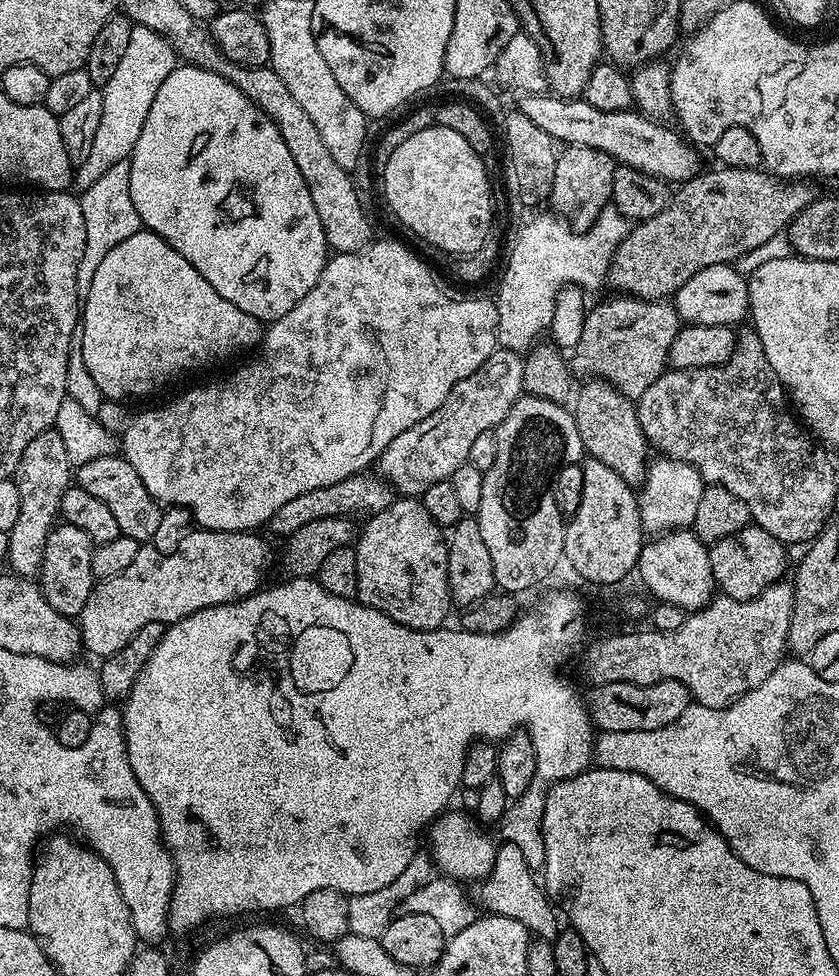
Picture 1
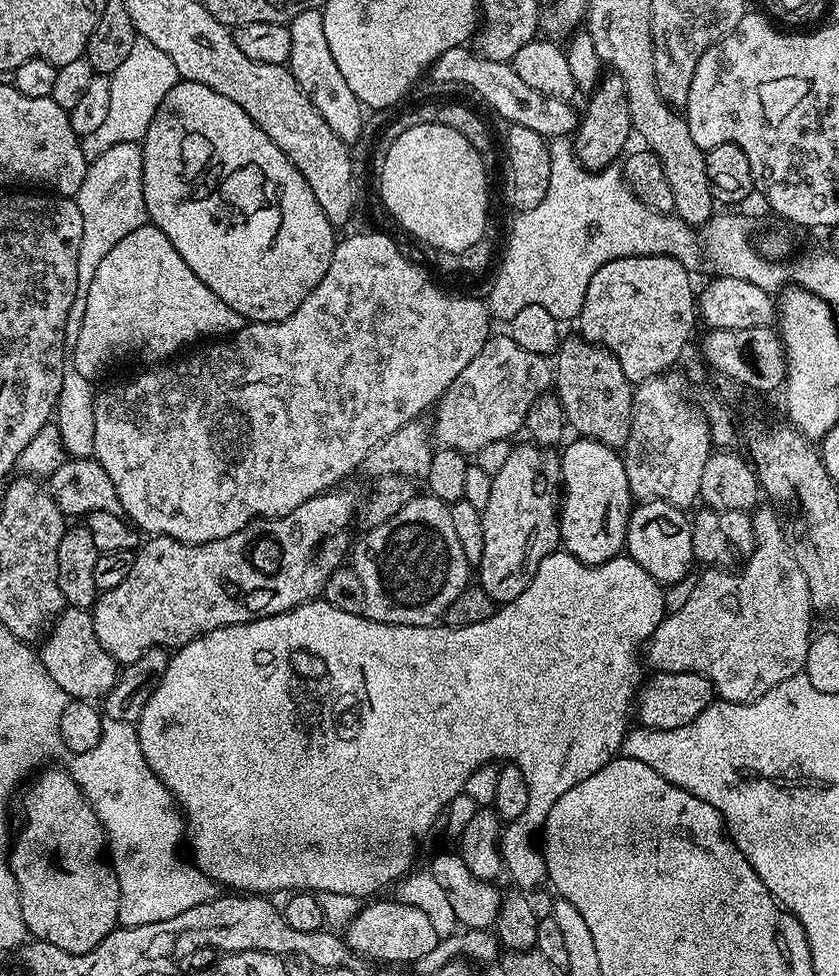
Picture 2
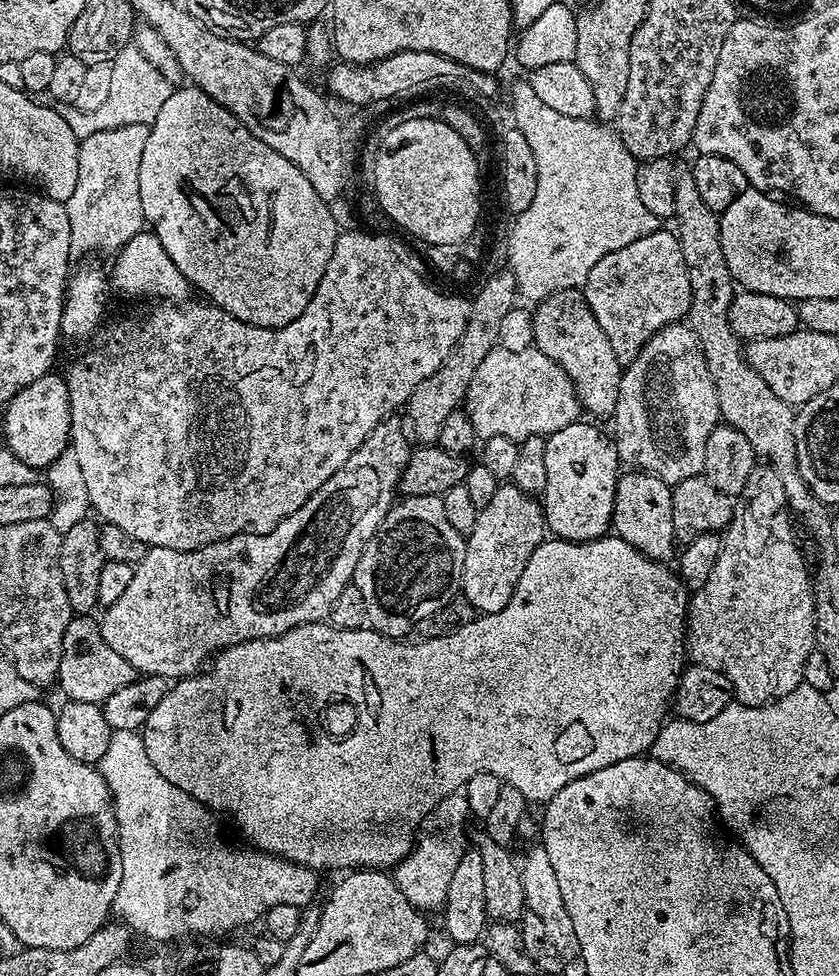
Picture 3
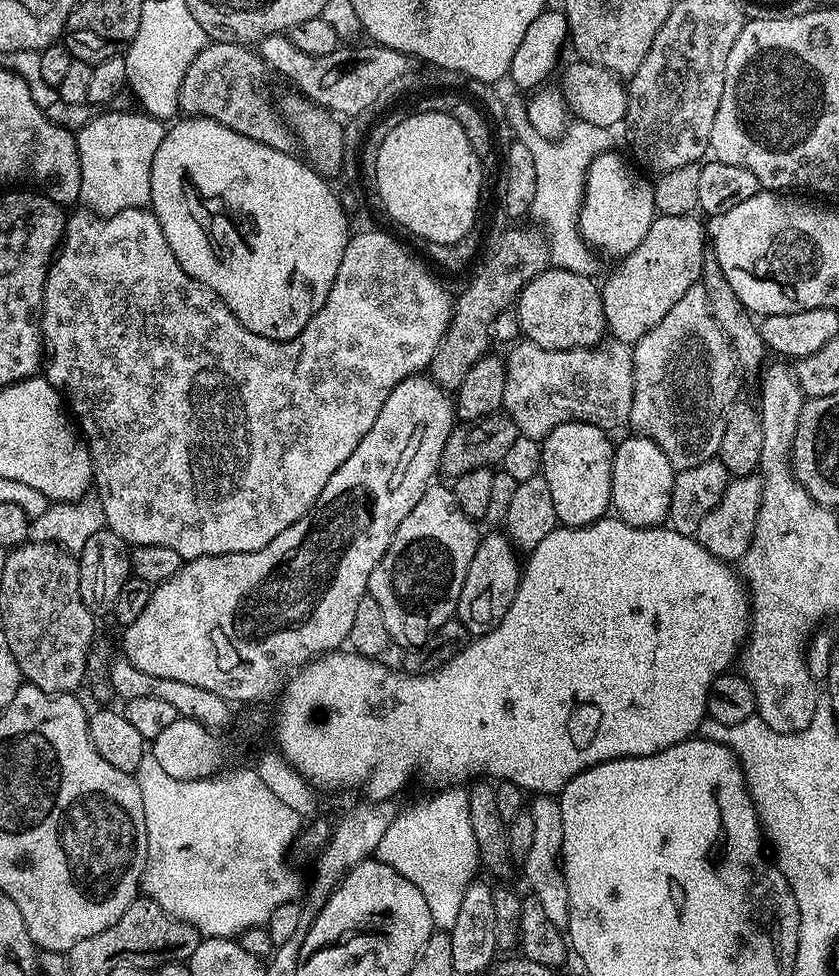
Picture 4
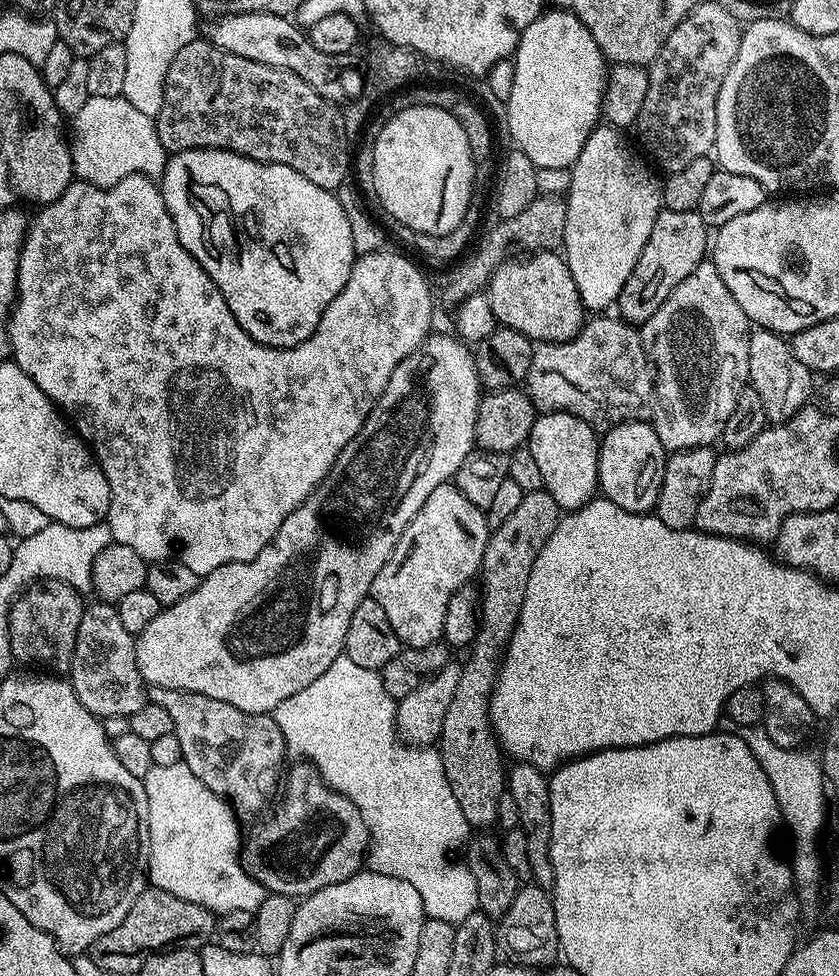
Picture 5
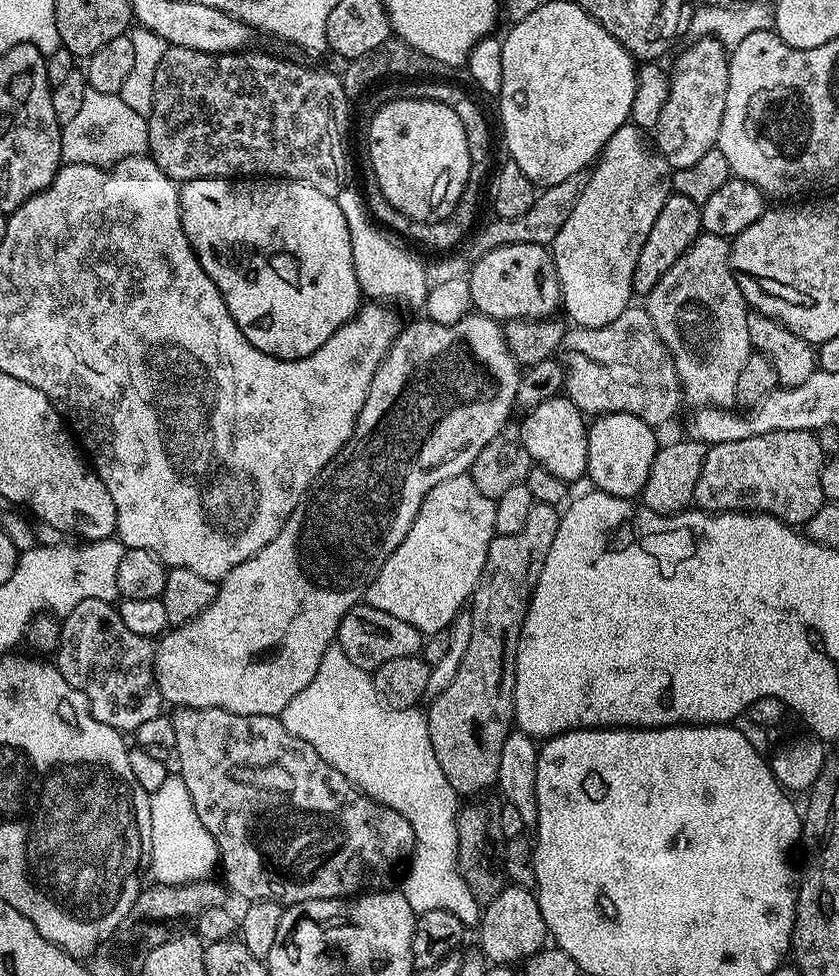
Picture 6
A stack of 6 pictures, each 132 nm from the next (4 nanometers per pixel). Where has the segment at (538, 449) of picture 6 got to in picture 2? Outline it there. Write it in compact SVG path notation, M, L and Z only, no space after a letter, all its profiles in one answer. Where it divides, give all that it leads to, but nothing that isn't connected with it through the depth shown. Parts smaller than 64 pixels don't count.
M597 440L573 441L565 452L559 453L562 507L558 515L562 548L583 564L605 564L625 551L628 516L634 507L624 457L617 449Z

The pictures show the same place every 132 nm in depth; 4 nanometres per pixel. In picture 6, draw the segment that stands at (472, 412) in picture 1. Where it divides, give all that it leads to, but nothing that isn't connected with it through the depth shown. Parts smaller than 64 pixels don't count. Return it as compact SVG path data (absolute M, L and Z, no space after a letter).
M630 306L606 326L572 326L564 333L562 363L564 392L589 417L606 412L640 416L642 422L661 426L682 405L680 379L670 350L658 338L647 307Z

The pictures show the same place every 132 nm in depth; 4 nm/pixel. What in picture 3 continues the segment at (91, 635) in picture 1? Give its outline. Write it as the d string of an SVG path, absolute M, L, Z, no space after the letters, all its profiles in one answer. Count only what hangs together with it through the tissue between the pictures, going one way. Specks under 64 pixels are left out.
M385 422L377 426L367 442L351 456L342 470L338 470L331 476L297 512L290 514L278 527L271 528L269 532L239 532L230 538L214 542L210 546L202 546L198 550L190 550L189 552L166 550L165 548L151 549L146 558L142 558L142 562L135 565L132 581L127 586L126 592L122 594L122 598L118 598L118 602L107 605L103 609L104 621L101 619L98 627L104 641L114 650L118 650L118 654L122 654L122 658L126 658L126 662L130 662L130 666L135 668L137 673L148 678L162 676L169 682L179 682L197 675L209 663L210 658L230 646L241 644L247 640L264 640L267 636L281 636L303 624L319 624L327 621L335 613L336 604L344 596L344 591L353 583L352 575L355 574L356 567L359 566L360 559L363 558L364 551L368 548L368 543L372 539L374 539L373 541L377 539L376 531L380 527L382 527L381 529L385 527L394 507L394 501L397 499L396 488L398 492L404 479L404 472L408 469L410 461L409 433L407 431L404 433L398 425L392 423Z

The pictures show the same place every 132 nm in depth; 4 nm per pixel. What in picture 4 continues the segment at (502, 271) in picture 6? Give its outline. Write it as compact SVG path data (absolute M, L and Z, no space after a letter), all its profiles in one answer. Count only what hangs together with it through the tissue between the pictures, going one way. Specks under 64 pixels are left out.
M555 266L538 273L520 291L514 305L523 339L546 350L590 348L601 343L606 336L604 307L600 288L592 279Z

